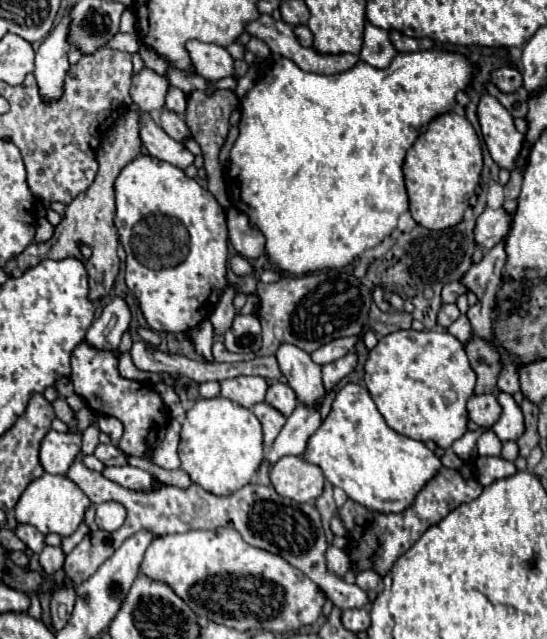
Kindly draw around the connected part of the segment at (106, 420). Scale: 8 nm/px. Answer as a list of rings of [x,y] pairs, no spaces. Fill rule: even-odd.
[[[103,416],[103,418],[99,418],[97,426],[99,426],[101,432],[105,432],[105,434],[111,438],[113,444],[119,442],[119,438],[121,438],[121,434],[123,434],[123,424],[121,424],[117,418],[113,418],[113,416]]]

